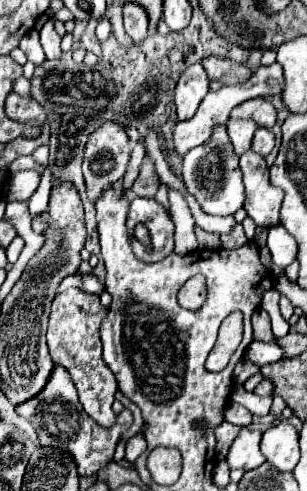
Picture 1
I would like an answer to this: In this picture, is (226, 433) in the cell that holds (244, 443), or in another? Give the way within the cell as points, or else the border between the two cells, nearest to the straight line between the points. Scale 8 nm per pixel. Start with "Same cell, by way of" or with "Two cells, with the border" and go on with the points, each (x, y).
Two cells, with the border (225, 460), (228, 451), (230, 450), (232, 443), (234, 442), (234, 439), (236, 439), (238, 433), (240, 433), (240, 431), (243, 428)

